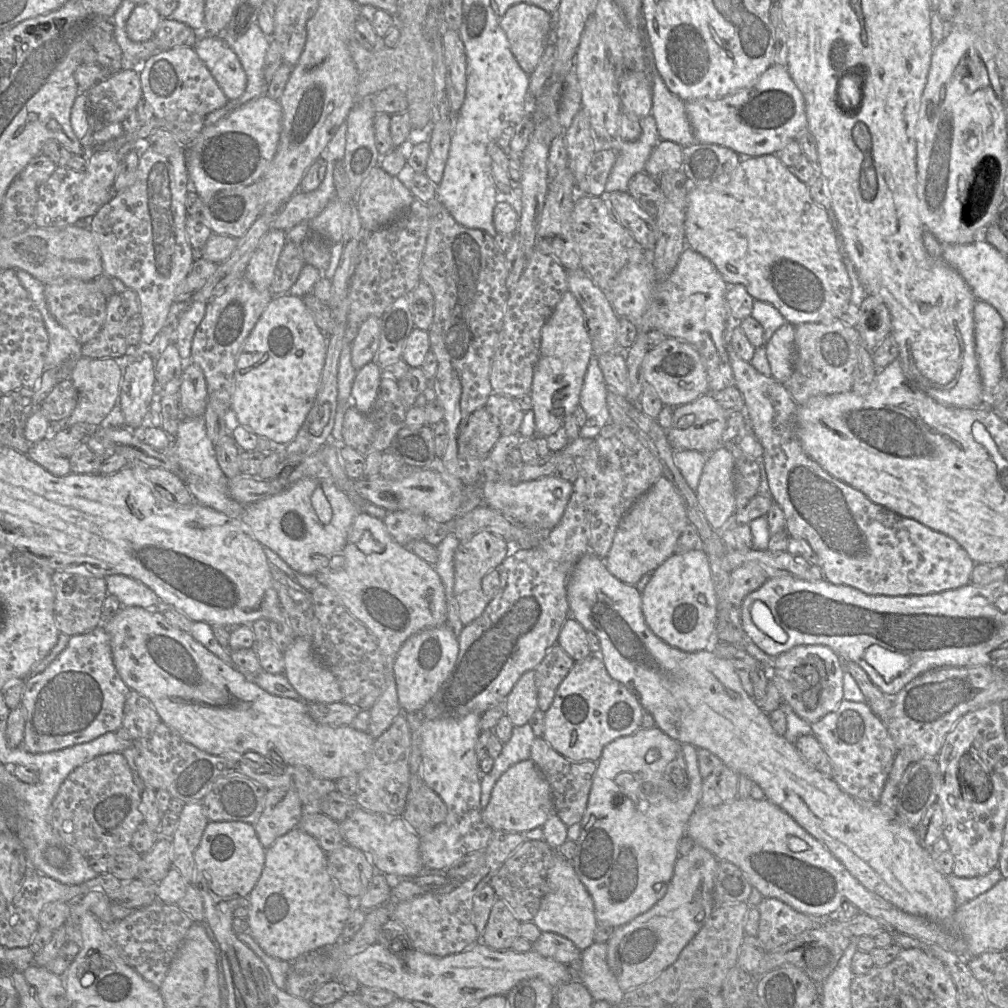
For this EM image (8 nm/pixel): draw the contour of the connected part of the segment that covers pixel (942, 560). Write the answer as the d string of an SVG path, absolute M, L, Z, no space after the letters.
M726 328L725 342L729 362L737 387L745 402L745 414L750 429L763 448L769 495L785 516L785 530L790 537L808 542L818 557L823 579L833 584L847 585L868 595L909 596L928 595L957 589L970 583L976 563L953 538L934 531L921 523L900 516L872 502L861 491L827 473L802 449L798 438L798 404L786 387L772 377L759 373L749 362L743 361L729 346L730 330Z

